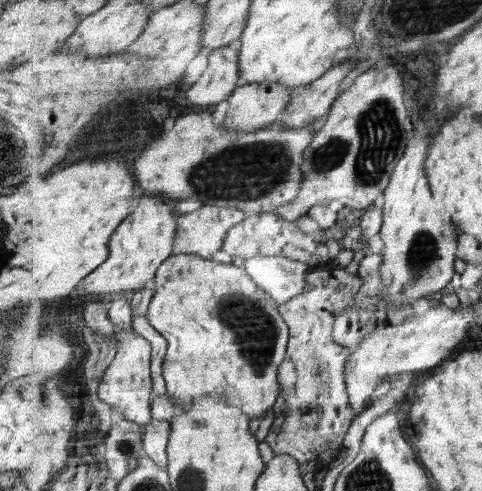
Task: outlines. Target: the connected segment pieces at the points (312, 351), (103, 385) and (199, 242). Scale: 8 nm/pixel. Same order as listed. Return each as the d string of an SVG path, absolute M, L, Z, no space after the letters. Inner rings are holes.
M333 264L311 269L306 281L303 294L280 305L280 314L290 332L288 354L280 366L280 396L273 406L275 417L265 437L274 456L293 456L301 465L302 474L329 469L344 454L343 442L356 416L345 380L345 367L353 351L333 340L333 323L338 314L353 307L357 292L364 285L359 273L351 274L345 267ZM312 404L317 412L321 410L316 421L308 416Z
M116 330L115 338L119 341L117 353L104 372L98 387L98 396L108 405L119 408L125 419L146 425L152 418L152 350L149 340L137 332Z
M205 204L180 215L173 255L195 253L209 259L223 248L227 232L247 215L245 211L233 207Z

